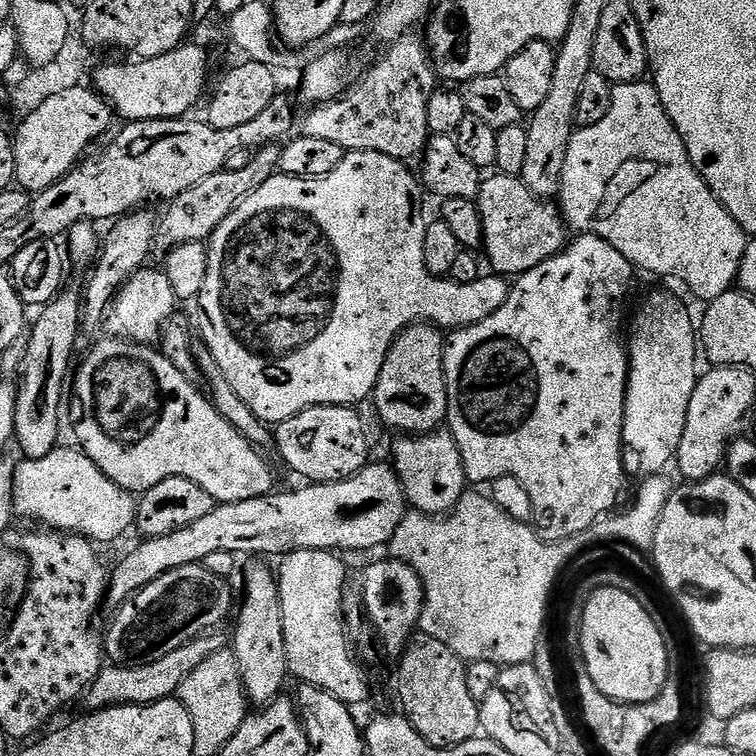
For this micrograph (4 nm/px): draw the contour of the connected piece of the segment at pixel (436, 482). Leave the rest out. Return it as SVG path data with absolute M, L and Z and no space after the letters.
M437 430L423 434L404 434L397 440L400 441L392 448L390 463L404 488L405 501L425 516L440 518L451 512L452 507L464 497L470 484L468 475L464 472L458 442L452 433Z

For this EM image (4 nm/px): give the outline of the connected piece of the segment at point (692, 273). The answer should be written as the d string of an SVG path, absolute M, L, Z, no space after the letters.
M636 80L633 84L615 85L612 90L610 110L606 114L606 118L602 118L602 122L598 122L595 126L576 128L573 131L568 143L568 149L566 150L566 166L562 166L562 182L560 183L560 191L558 193L558 207L566 221L567 227L571 231L573 228L573 233L597 236L606 242L610 242L610 246L614 246L614 250L618 250L618 254L622 254L622 258L626 258L632 263L633 269L640 271L641 268L642 271L653 272L656 276L673 276L674 279L681 280L701 302L722 298L722 294L733 291L740 275L742 254L746 254L746 246L750 239L744 227L731 216L726 210L726 206L722 206L722 202L710 190L707 182L698 174L698 170L690 162L688 151L678 134L678 130L674 126L674 122L670 122L670 118L662 106L662 98L658 98L656 85L644 80Z

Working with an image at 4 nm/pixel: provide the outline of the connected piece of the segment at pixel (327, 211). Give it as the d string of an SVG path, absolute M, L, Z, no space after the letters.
M350 152L344 155L342 162L330 170L322 178L307 180L293 176L273 174L250 198L246 198L236 209L214 230L207 241L208 261L206 262L206 282L202 282L202 290L194 301L194 307L200 311L199 339L210 350L214 362L222 370L226 382L254 410L259 420L269 426L281 424L286 418L296 416L302 410L313 408L319 404L359 405L359 400L367 401L378 382L378 374L382 374L382 366L386 362L386 354L392 349L396 337L405 328L411 328L417 322L427 322L441 330L469 328L471 324L482 322L482 318L490 318L494 310L501 308L506 302L510 284L499 274L489 275L478 282L469 284L453 284L444 278L430 275L424 269L422 242L426 219L416 205L416 199L422 193L419 179L412 177L413 173L394 158L386 158L386 154L377 152Z

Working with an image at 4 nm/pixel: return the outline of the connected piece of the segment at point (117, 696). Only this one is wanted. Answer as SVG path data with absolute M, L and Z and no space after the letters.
M204 634L193 638L180 648L174 649L170 654L158 658L149 664L134 664L131 666L112 666L116 668L101 667L96 680L86 693L88 708L99 710L118 704L152 704L155 700L167 700L175 697L180 691L180 684L204 660L214 655L218 644L212 634Z

